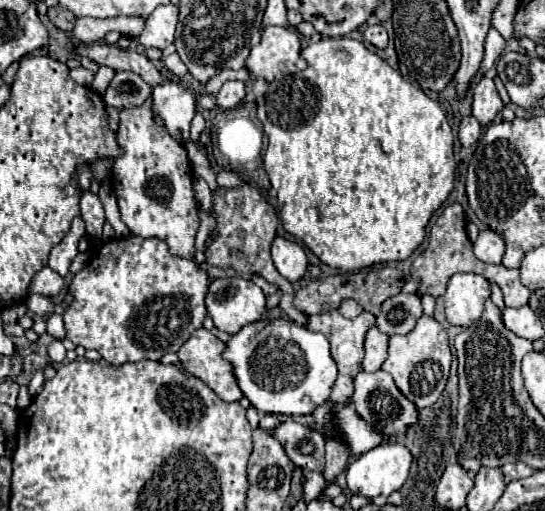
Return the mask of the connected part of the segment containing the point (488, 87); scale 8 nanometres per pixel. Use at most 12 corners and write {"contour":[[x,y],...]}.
{"contour":[[491,78],[473,88],[473,116],[487,126],[503,110]]}

